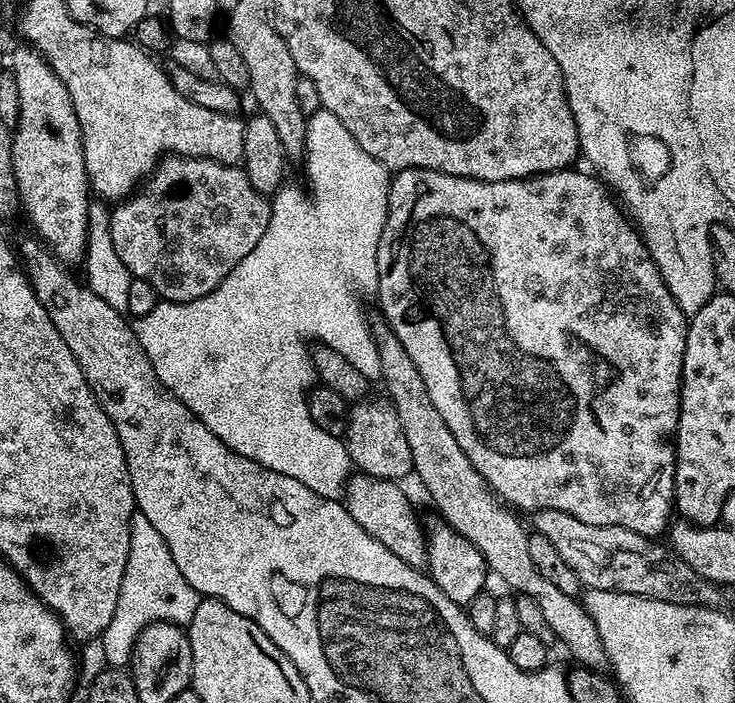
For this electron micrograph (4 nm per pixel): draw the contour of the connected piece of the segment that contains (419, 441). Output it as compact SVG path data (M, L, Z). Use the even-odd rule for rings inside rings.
M373 319L370 327L374 346L378 346L382 385L388 391L387 399L398 414L402 434L406 434L406 443L410 445L412 471L415 479L424 483L433 506L437 508L433 509L441 521L447 522L464 538L474 542L474 546L478 546L482 558L488 563L489 573L495 579L497 576L506 587L513 588L513 593L532 596L534 602L538 602L550 630L561 645L564 643L565 650L576 659L577 665L603 669L608 664L608 655L598 635L598 626L594 626L594 618L590 618L577 597L562 594L562 590L553 586L539 572L538 566L534 566L528 541L529 529L526 524L524 529L523 522L516 517L519 515L494 495L482 474L474 470L470 458L462 454L462 446L454 442L454 434L450 434L442 414L438 414L434 402L430 402L430 393L426 390L426 382L422 382L422 374L418 374L418 366L414 366L410 354L406 354L387 320Z

